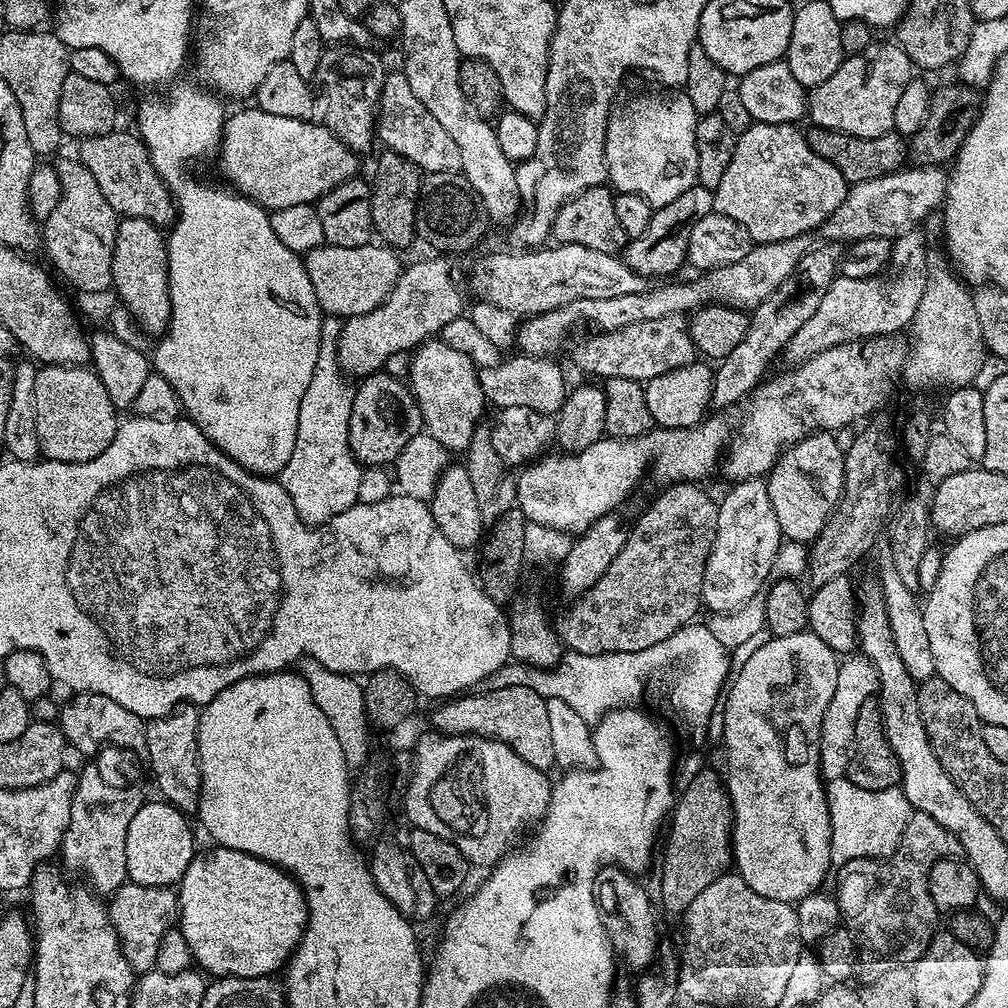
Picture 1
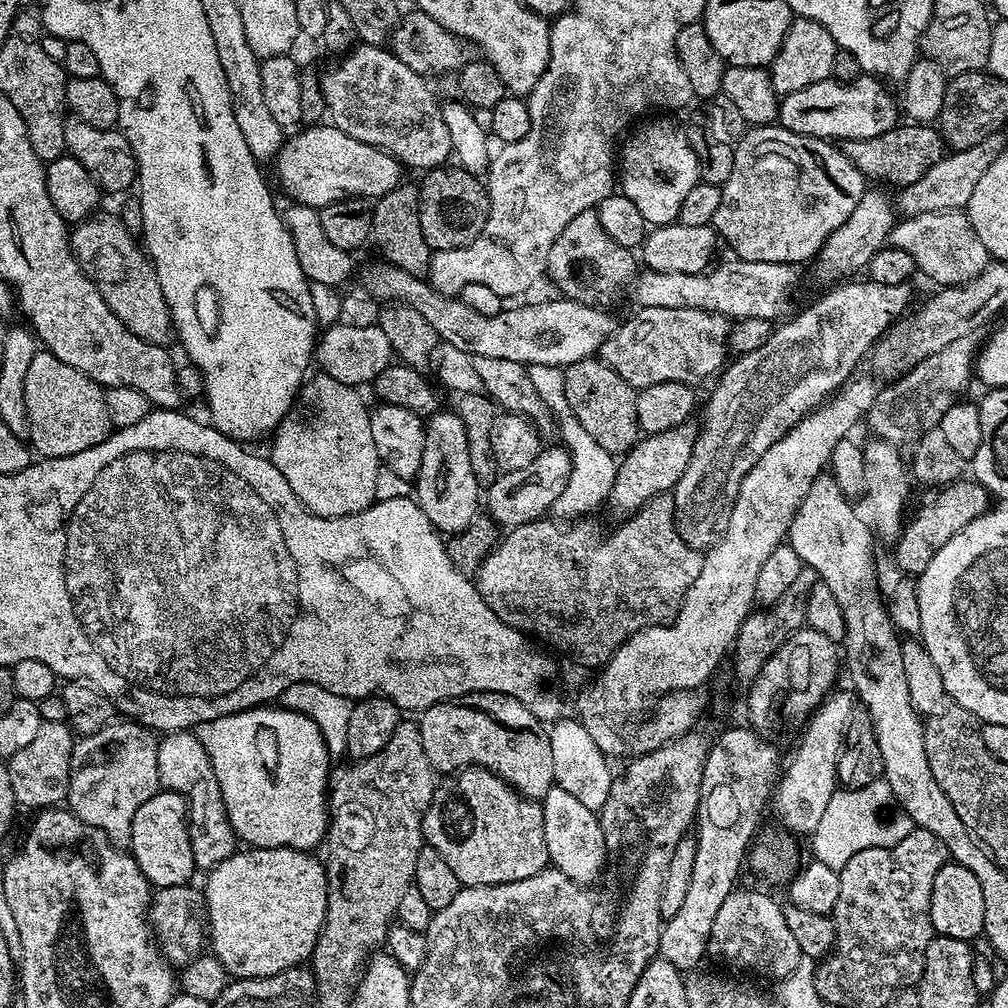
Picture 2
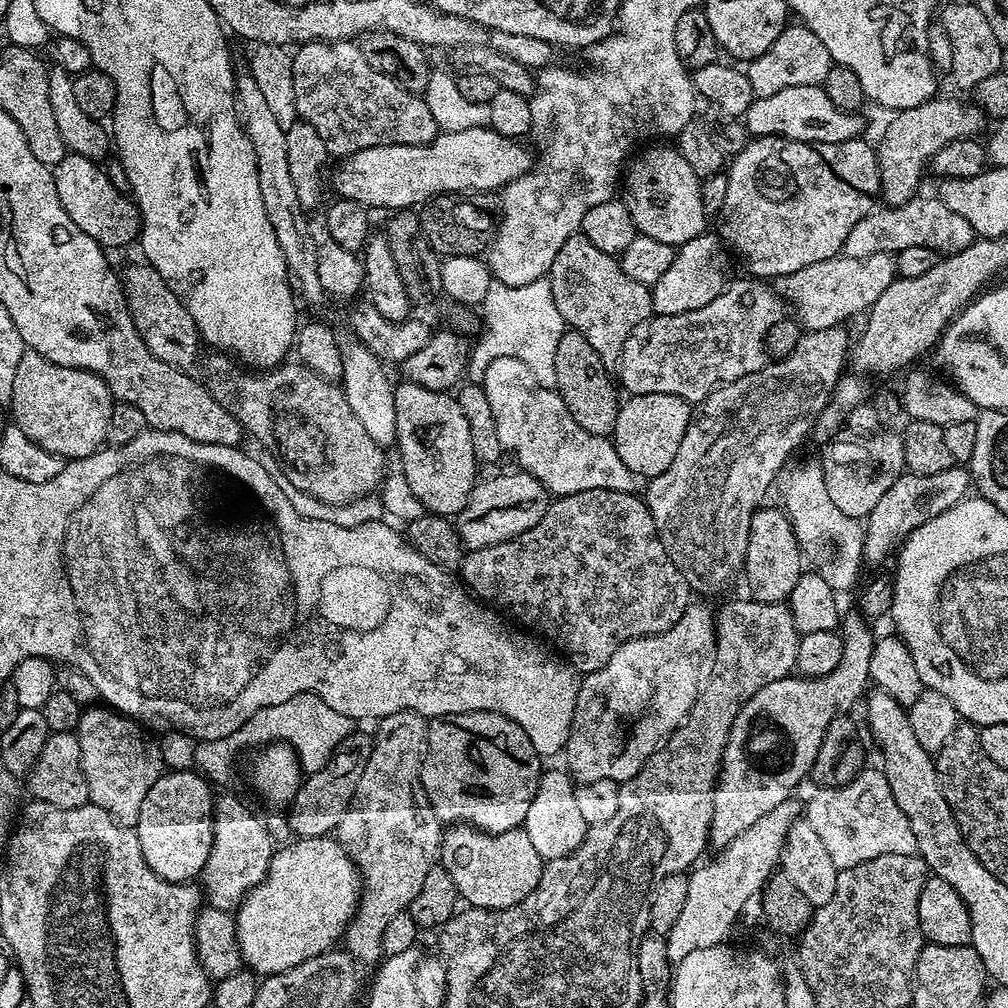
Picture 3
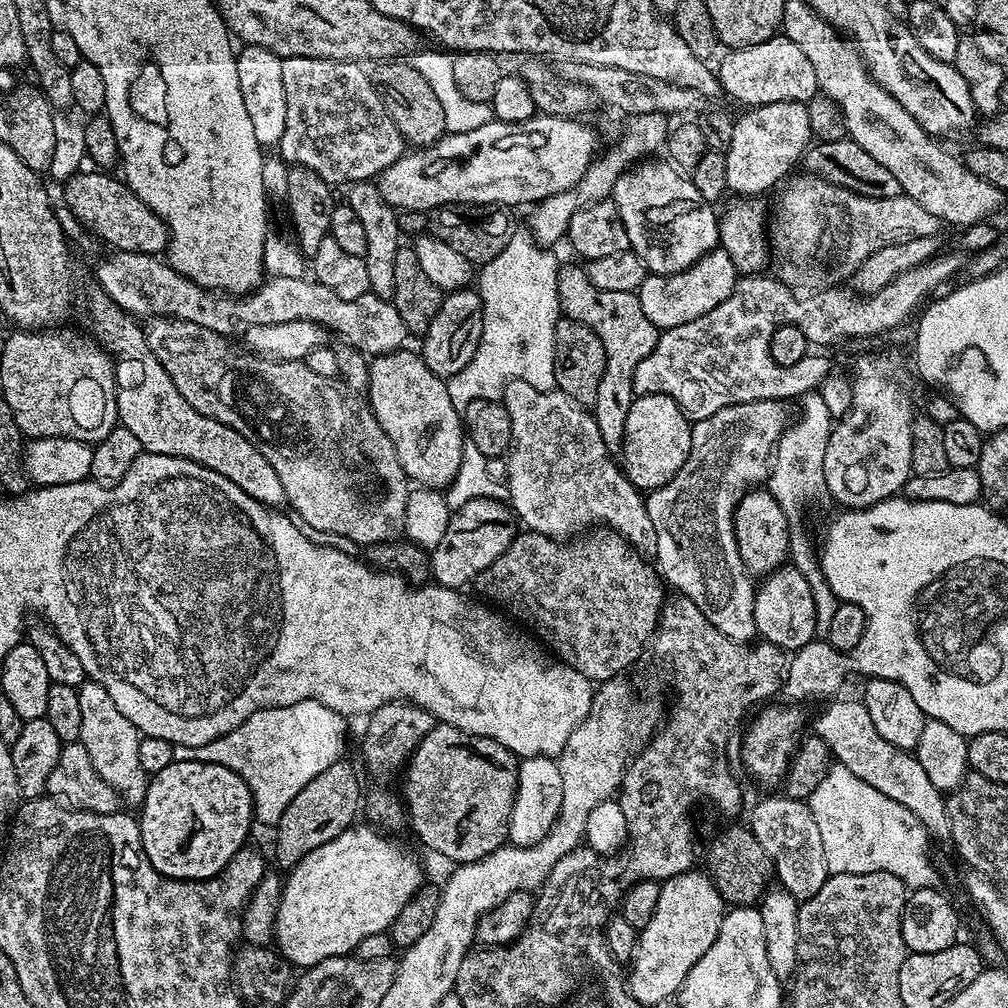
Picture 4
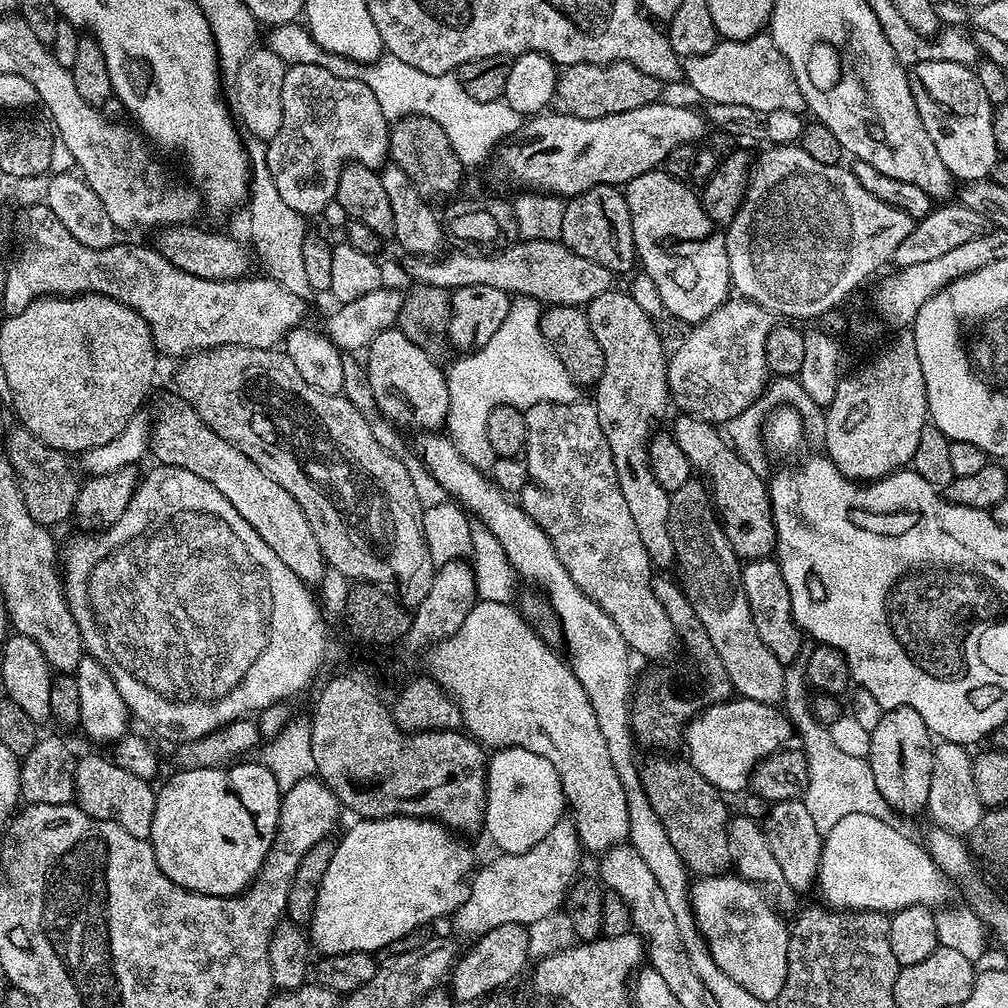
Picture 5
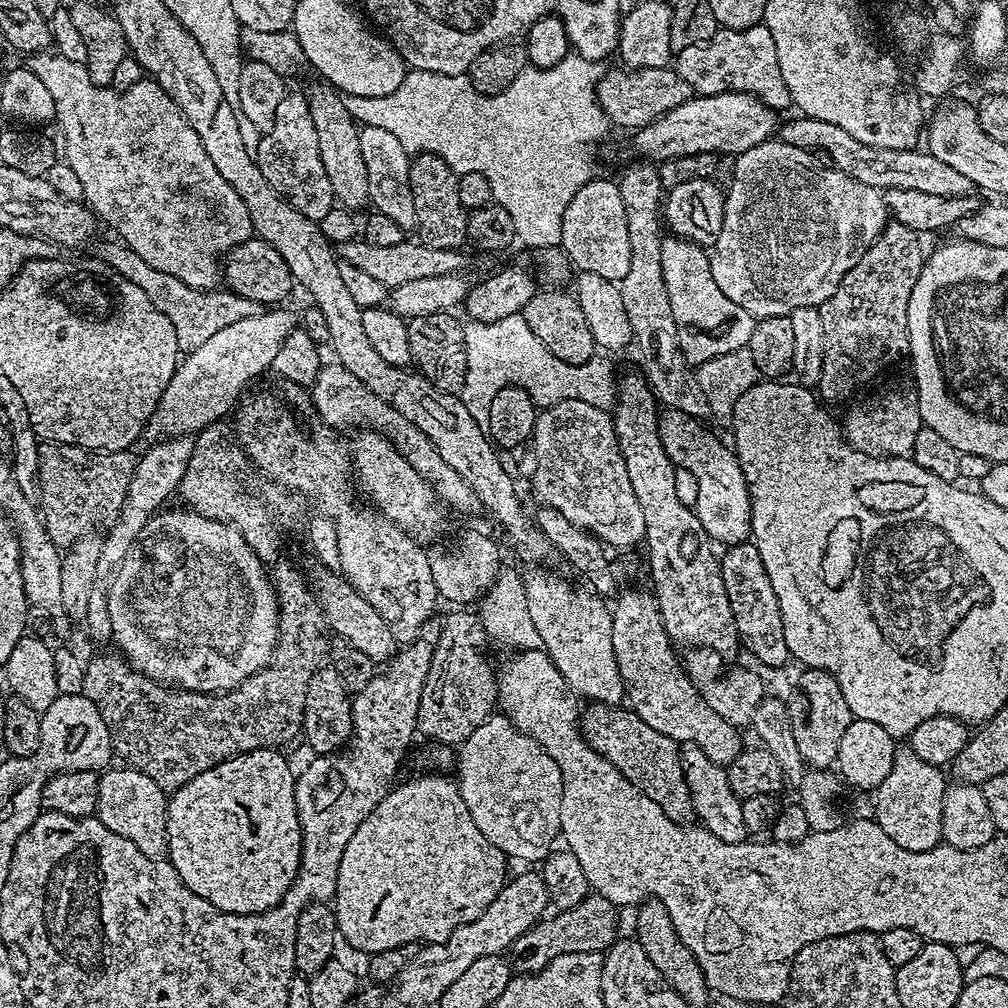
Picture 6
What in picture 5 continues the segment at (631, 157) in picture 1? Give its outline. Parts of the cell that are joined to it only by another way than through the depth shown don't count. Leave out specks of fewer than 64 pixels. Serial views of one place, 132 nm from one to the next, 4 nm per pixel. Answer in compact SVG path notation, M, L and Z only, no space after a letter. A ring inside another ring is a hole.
M663 170L638 174L626 186L628 209L632 219L634 246L638 257L639 267L649 276L650 281L661 295L663 311L677 316L684 326L701 324L718 306L730 296L730 281L728 279L728 255L724 245L725 233L718 230L706 210L700 205L699 195L688 189L689 185L683 180L676 180L670 173Z

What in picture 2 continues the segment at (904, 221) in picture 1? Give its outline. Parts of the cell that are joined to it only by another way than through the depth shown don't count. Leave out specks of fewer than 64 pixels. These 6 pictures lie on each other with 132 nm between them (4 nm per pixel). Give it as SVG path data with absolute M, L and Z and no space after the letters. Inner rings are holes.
M992 132L978 146L970 146L961 152L949 151L943 160L939 160L918 182L899 189L894 204L901 217L917 216L918 214L930 214L931 212L955 212L967 209L970 202L970 194L974 194L974 186L982 179L982 174L990 168L990 162L998 158L998 154L1006 147L1000 132Z

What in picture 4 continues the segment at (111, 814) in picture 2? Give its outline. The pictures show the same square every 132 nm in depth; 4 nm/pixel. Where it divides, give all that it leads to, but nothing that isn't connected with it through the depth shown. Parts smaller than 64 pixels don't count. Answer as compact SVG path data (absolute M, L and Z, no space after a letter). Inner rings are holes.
M85 679L78 689L79 709L82 710L82 730L79 743L86 746L86 754L90 754L90 760L94 762L94 768L117 794L125 805L143 805L148 789L150 774L142 768L140 757L140 742L142 734L118 710L114 698L106 694L106 690L97 680Z

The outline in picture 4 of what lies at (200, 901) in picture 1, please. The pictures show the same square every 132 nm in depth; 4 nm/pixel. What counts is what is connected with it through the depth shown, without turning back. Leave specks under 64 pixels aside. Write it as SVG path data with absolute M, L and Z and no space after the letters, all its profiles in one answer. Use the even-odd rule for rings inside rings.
M363 823L347 828L338 834L338 838L326 842L326 846L320 846L308 854L287 873L288 880L286 876L283 881L274 944L293 969L307 970L318 962L326 962L326 958L355 953L362 938L388 932L402 908L425 883L424 872L412 855L404 854L392 841L387 840L384 837L387 835L379 827Z

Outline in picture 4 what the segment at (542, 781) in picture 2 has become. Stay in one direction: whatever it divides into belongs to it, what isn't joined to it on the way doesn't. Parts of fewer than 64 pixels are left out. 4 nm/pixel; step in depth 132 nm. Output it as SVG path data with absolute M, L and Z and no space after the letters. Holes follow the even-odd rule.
M437 723L422 738L406 765L402 803L410 828L432 852L453 860L453 865L469 864L486 858L494 850L505 847L508 840L508 819L514 806L520 765L518 758L506 746L485 736L466 734L449 724Z

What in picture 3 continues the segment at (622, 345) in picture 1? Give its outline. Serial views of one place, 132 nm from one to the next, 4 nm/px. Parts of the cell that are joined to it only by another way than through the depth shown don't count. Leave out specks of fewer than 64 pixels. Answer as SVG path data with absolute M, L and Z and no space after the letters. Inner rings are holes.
M747 278L748 280L733 279L727 285L724 292L718 294L712 302L707 302L706 306L701 306L696 310L690 310L688 313L670 314L669 316L653 315L645 324L640 324L630 334L630 338L626 338L624 349L618 361L618 369L620 368L620 380L618 376L618 384L621 389L625 388L625 393L637 396L638 394L674 394L678 398L688 401L689 404L696 406L709 396L715 388L721 388L723 384L734 382L738 378L742 378L746 374L754 374L758 369L763 368L766 363L766 353L764 350L764 339L770 330L770 326L774 326L774 322L785 319L786 304L783 299L771 287L768 288L767 283L761 282L756 278Z

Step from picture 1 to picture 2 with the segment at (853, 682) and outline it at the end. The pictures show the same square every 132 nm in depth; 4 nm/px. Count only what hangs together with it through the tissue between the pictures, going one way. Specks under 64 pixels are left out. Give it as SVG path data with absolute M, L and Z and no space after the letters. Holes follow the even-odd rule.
M833 691L824 703L812 713L803 729L804 737L792 756L792 761L787 761L782 775L774 789L774 808L781 822L791 833L815 832L818 821L826 810L830 798L838 791L838 762L844 749L846 730L850 726L850 718L858 707L858 701L851 691Z

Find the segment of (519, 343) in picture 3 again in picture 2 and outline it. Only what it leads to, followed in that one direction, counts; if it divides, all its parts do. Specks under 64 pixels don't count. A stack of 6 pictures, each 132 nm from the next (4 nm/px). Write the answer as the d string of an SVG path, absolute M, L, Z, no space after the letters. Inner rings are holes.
M529 364L527 369L530 382L534 382L534 390L538 390L538 398L542 398L542 402L546 402L546 406L552 411L556 432L562 438L561 443L571 454L570 477L565 489L555 498L549 513L560 520L574 520L591 515L590 512L607 501L610 490L613 489L614 478L617 477L617 459L583 429L570 410L570 402L566 402L563 371L541 364Z

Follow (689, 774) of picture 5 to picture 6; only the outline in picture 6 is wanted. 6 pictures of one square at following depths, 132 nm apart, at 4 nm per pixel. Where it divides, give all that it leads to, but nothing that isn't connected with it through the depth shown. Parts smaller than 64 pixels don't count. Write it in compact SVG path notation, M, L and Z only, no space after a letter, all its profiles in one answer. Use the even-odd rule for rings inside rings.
M589 703L587 707L580 718L580 730L587 744L602 753L646 798L658 802L666 818L687 825L694 813L690 786L686 786L680 765L681 745L648 726L628 706Z

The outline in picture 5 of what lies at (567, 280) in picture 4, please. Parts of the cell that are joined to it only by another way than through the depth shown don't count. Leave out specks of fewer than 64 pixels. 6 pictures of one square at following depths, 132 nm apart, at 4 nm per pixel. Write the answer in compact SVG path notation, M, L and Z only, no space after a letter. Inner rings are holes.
M613 290L598 294L586 306L590 330L598 338L604 355L604 373L595 385L594 403L602 434L610 445L610 458L618 474L618 486L634 526L638 526L638 538L646 546L646 554L657 569L675 561L674 542L668 533L670 518L670 494L654 478L648 461L648 441L657 427L656 415L669 403L668 366L666 348L656 333L653 317L648 316L627 291ZM653 427L653 428L652 428Z

